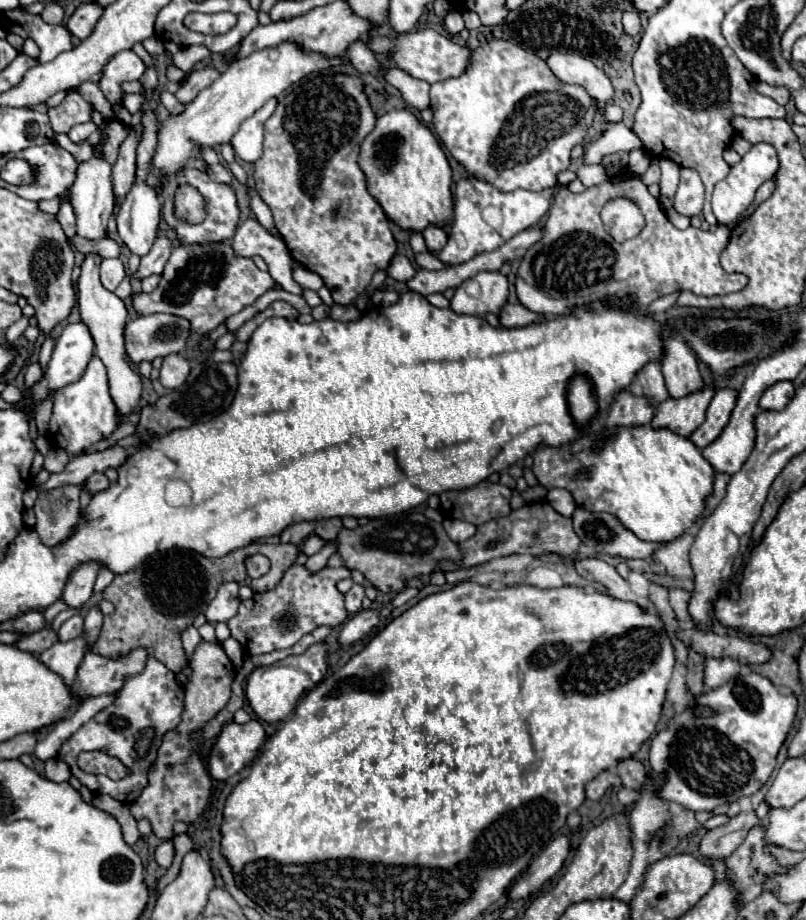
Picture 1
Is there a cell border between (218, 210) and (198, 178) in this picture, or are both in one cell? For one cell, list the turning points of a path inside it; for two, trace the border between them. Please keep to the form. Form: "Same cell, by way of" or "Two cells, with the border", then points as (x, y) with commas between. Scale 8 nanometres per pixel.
Same cell, by way of (214, 210), (211, 204)

